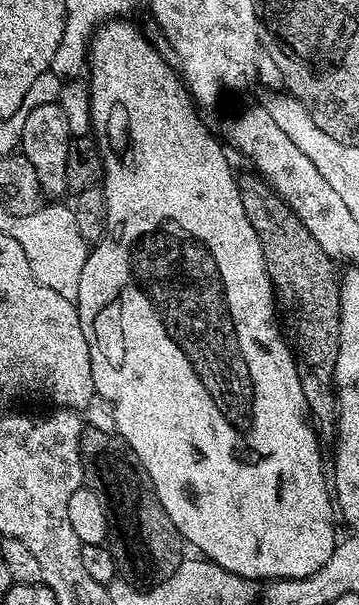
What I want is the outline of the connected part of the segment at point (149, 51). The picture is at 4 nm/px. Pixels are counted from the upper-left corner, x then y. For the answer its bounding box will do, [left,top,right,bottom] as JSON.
[74,18,338,582]

